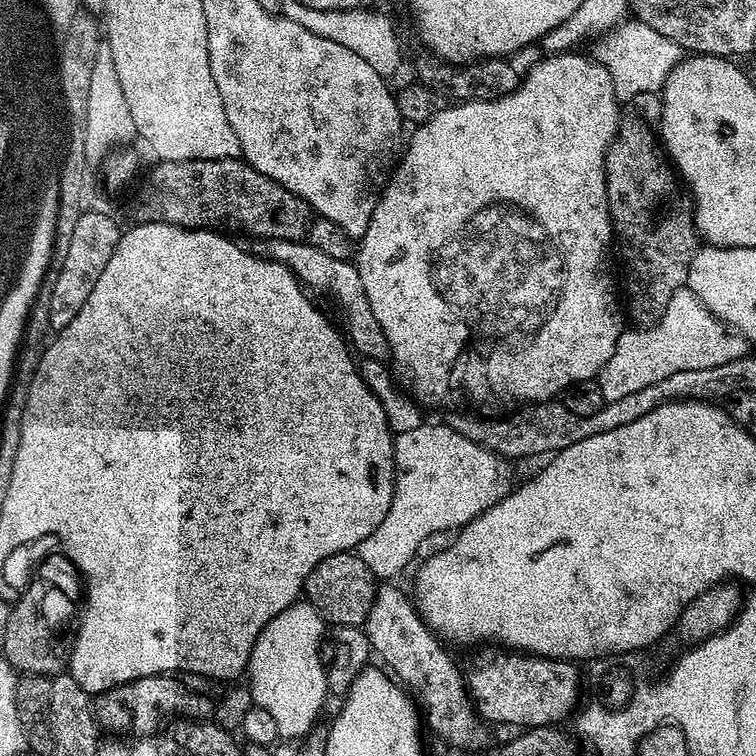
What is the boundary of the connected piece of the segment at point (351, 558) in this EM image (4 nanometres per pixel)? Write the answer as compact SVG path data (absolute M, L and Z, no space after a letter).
M355 551L330 554L314 570L310 570L310 578L306 578L303 595L307 603L313 604L320 612L320 617L332 626L350 626L359 628L366 622L370 614L370 606L374 606L374 598L378 587L378 577L362 562Z

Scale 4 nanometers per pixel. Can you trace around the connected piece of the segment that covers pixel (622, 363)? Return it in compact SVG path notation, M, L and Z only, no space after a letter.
M687 286L670 298L664 317L651 326L640 326L636 332L621 331L614 354L601 370L598 381L605 401L620 399L645 389L656 380L678 371L697 370L726 364L742 354L742 340L692 293Z

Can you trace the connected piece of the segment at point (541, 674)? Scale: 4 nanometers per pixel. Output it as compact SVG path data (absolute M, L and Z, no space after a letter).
M492 646L480 650L472 669L467 669L466 683L476 711L485 721L513 724L516 730L546 728L559 725L559 720L577 711L582 700L582 672L573 661L497 650Z

